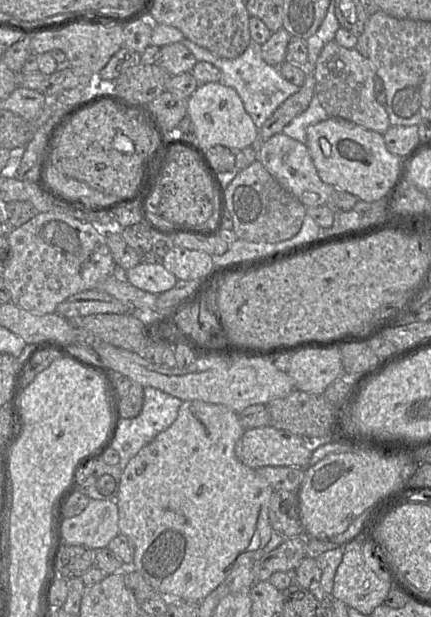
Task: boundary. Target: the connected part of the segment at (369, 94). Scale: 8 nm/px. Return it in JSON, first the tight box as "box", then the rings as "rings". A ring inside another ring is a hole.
{"box":[313,40,390,134],"rings":[[[335,40],[328,42],[313,67],[313,75],[315,94],[329,117],[342,118],[380,134],[390,127],[385,106],[378,103],[375,97],[376,69],[355,48],[344,48]]]}

